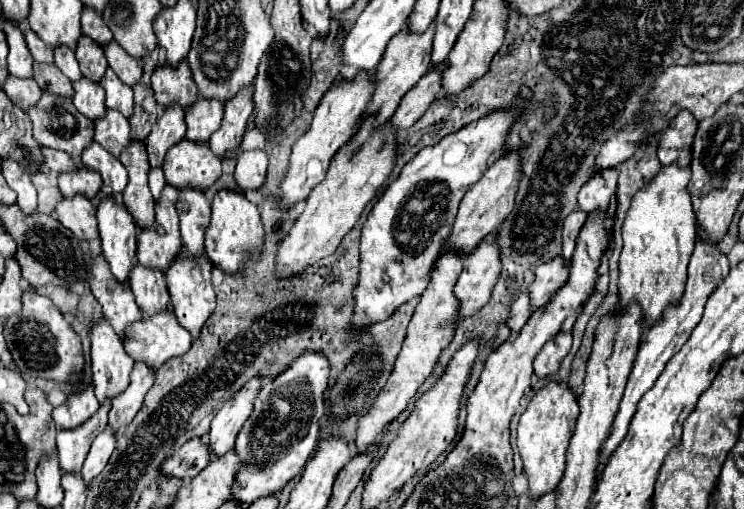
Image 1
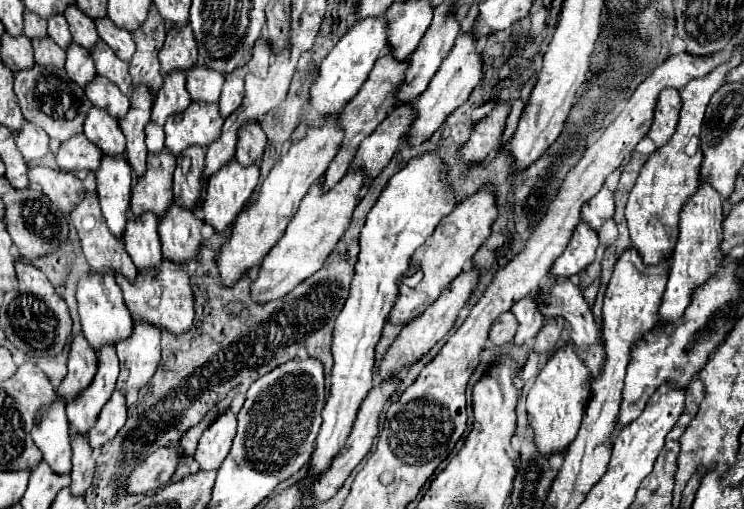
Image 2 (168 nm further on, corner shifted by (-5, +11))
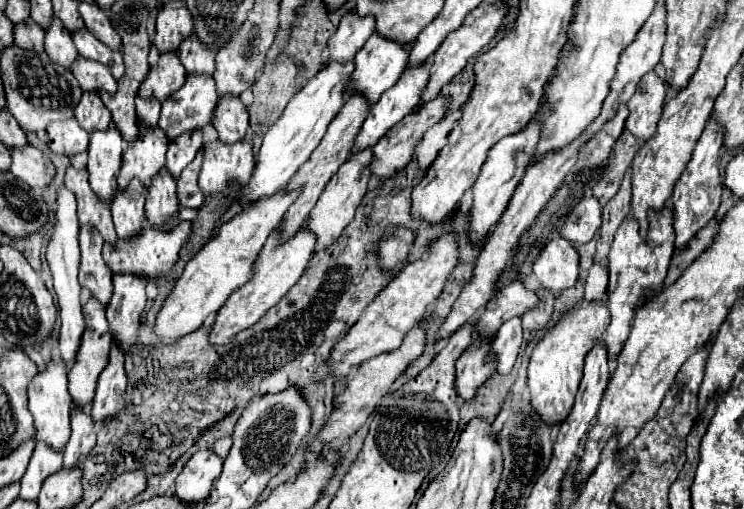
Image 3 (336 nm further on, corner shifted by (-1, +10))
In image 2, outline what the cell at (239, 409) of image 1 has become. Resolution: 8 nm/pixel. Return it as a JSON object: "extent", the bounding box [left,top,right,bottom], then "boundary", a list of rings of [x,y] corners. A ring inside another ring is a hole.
{"extent":[193,408,237,470],"boundary":[[[231,408],[221,410],[217,420],[203,432],[193,456],[199,462],[201,470],[217,470],[221,466],[221,462],[229,454],[235,430],[237,416],[231,412]]]}

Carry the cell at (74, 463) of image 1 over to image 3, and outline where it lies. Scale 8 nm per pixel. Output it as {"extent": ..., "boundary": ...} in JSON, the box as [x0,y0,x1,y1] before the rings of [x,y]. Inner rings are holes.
{"extent":[69,297,111,405],"boundary":[[[89,297],[83,303],[83,317],[85,317],[85,333],[81,335],[77,361],[69,369],[69,393],[75,405],[89,405],[93,401],[95,385],[101,371],[105,369],[105,361],[109,359],[109,345],[111,345],[111,331],[105,319],[105,305],[101,305],[95,297]]]}

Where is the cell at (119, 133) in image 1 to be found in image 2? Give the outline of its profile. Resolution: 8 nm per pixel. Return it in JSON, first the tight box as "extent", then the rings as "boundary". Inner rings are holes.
{"extent":[85,76,129,120],"boundary":[[[95,76],[89,88],[85,88],[85,94],[93,108],[103,108],[117,120],[129,112],[129,98],[121,94],[119,88],[105,76]]]}

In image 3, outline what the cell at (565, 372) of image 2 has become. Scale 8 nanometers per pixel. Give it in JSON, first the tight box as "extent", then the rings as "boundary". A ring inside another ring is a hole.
{"extent":[529,301,609,423],"boundary":[[[595,301],[587,305],[573,305],[563,313],[563,317],[549,329],[535,345],[529,361],[529,391],[531,405],[545,423],[557,423],[565,419],[573,407],[579,381],[583,377],[583,359],[589,349],[603,339],[603,333],[609,325],[609,309],[597,305]]]}

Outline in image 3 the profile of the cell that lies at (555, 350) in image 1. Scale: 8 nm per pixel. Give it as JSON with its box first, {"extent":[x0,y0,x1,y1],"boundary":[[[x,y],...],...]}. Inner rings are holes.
{"extent":[521,289,555,331],"boundary":[[[537,289],[537,293],[541,293],[541,301],[537,303],[537,309],[529,309],[529,313],[521,315],[523,321],[523,329],[525,331],[539,331],[547,325],[547,321],[551,319],[551,311],[553,311],[553,301],[555,301],[555,293],[551,289]]]}

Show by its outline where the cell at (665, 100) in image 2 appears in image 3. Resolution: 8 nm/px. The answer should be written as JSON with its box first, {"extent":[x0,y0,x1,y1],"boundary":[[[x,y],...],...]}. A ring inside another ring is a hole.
{"extent":[625,71,665,141],"boundary":[[[649,71],[637,85],[637,91],[629,99],[629,117],[625,121],[625,129],[629,129],[635,137],[647,141],[657,131],[657,121],[661,117],[665,103],[665,83],[655,73]]]}

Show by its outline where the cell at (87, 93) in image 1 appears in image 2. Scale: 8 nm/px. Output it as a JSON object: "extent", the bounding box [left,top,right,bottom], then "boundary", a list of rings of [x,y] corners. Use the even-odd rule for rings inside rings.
{"extent":[65,42,97,88],"boundary":[[[75,42],[67,50],[65,72],[81,88],[85,88],[89,84],[89,80],[93,80],[93,76],[97,76],[95,64],[91,60],[91,54],[85,48],[81,48],[79,44],[75,44]]]}

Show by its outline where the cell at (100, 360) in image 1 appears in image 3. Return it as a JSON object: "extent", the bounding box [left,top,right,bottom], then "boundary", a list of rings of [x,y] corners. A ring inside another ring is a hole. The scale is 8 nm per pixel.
{"extent":[79,225,113,303],"boundary":[[[83,225],[79,231],[81,243],[81,269],[79,269],[79,283],[101,303],[109,303],[113,293],[113,283],[109,273],[109,265],[101,257],[103,237],[91,225]]]}

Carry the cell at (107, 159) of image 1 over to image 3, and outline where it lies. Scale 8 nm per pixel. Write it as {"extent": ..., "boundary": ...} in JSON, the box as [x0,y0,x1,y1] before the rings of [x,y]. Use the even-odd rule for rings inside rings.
{"extent":[73,93,111,133],"boundary":[[[83,93],[73,113],[79,125],[89,133],[95,129],[107,129],[111,125],[111,113],[109,109],[105,109],[97,93]]]}

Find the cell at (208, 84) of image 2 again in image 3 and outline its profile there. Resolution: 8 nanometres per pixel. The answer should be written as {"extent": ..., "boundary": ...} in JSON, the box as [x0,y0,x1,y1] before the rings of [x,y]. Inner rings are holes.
{"extent":[179,37,215,75],"boundary":[[[189,37],[189,41],[181,43],[179,49],[181,63],[185,65],[187,73],[207,73],[213,75],[215,71],[215,53],[213,49],[205,49],[197,37]]]}

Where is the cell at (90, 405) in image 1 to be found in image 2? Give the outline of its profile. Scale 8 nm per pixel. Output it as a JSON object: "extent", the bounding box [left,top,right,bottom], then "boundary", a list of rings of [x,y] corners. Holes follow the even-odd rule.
{"extent":[57,336,97,402],"boundary":[[[85,336],[73,338],[67,368],[69,372],[61,386],[57,388],[59,398],[63,398],[65,402],[75,400],[93,382],[93,376],[97,374],[97,356],[95,350],[85,340]]]}

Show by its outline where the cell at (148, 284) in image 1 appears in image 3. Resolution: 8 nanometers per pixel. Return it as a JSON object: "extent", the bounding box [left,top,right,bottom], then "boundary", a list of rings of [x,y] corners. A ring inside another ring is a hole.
{"extent":[109,179,147,239],"boundary":[[[133,179],[125,191],[119,189],[111,199],[109,205],[119,239],[127,239],[141,229],[145,221],[145,209],[143,209],[145,195],[147,191],[141,185],[141,181]]]}

